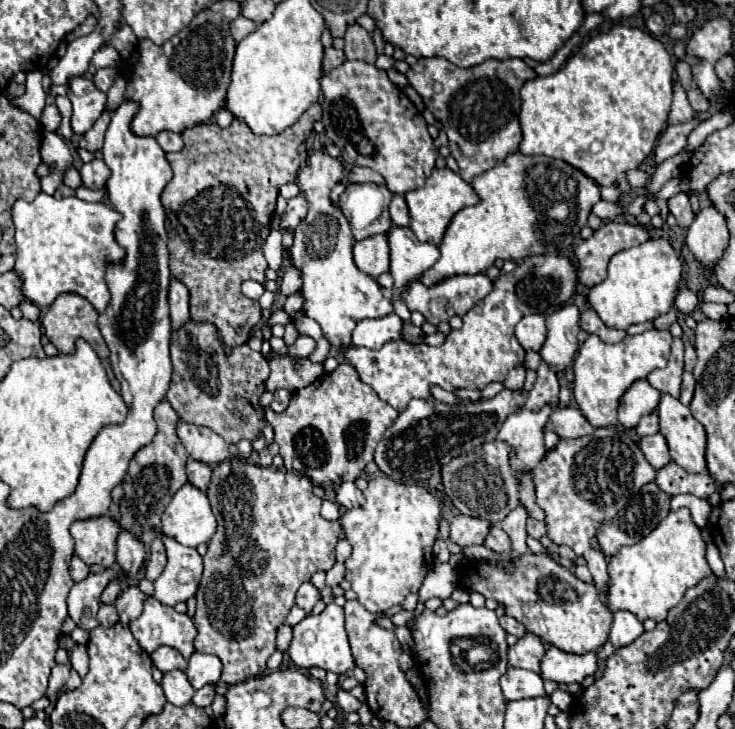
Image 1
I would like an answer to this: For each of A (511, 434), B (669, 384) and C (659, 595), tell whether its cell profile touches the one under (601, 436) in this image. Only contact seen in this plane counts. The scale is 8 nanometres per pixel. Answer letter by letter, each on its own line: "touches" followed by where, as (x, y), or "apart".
A: touches (538, 461)
B: apart
C: touches (607, 573)

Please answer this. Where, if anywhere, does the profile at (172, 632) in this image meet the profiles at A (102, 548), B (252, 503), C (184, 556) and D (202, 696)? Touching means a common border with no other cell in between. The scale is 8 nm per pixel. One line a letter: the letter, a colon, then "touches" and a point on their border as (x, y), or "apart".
A: apart
B: touches (196, 633)
C: touches (161, 602)
D: apart

